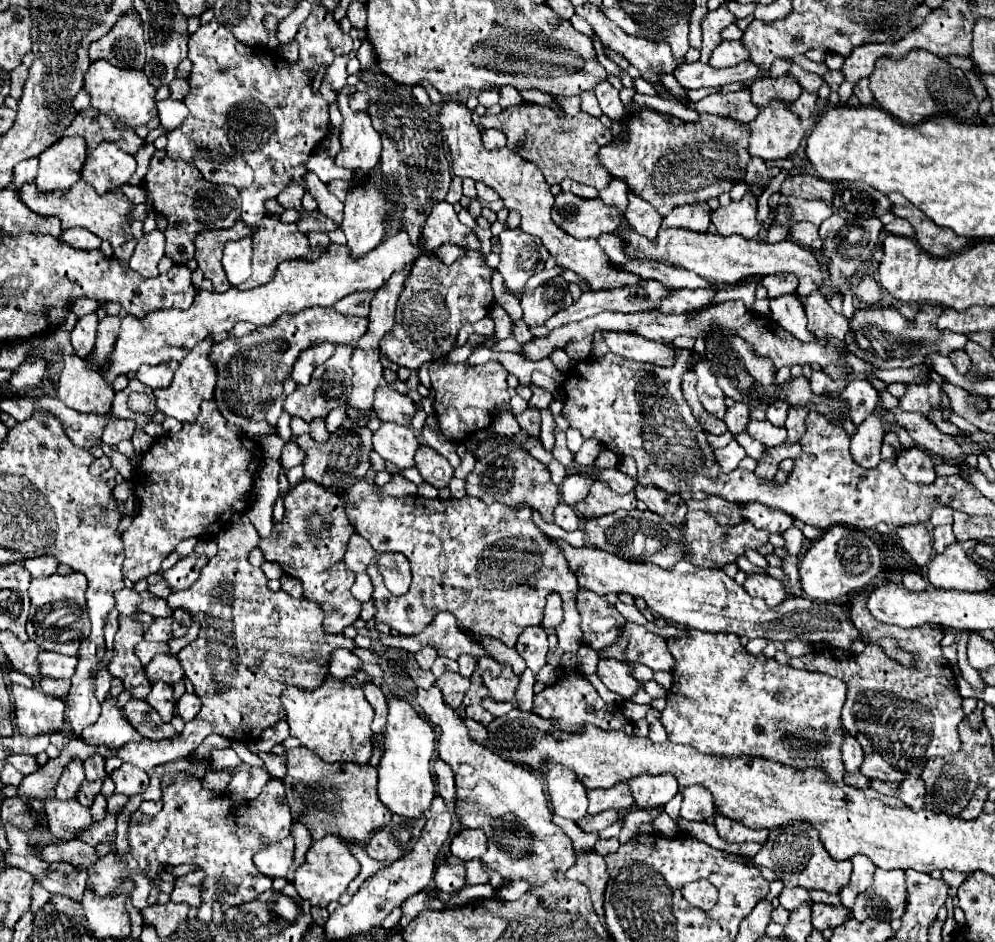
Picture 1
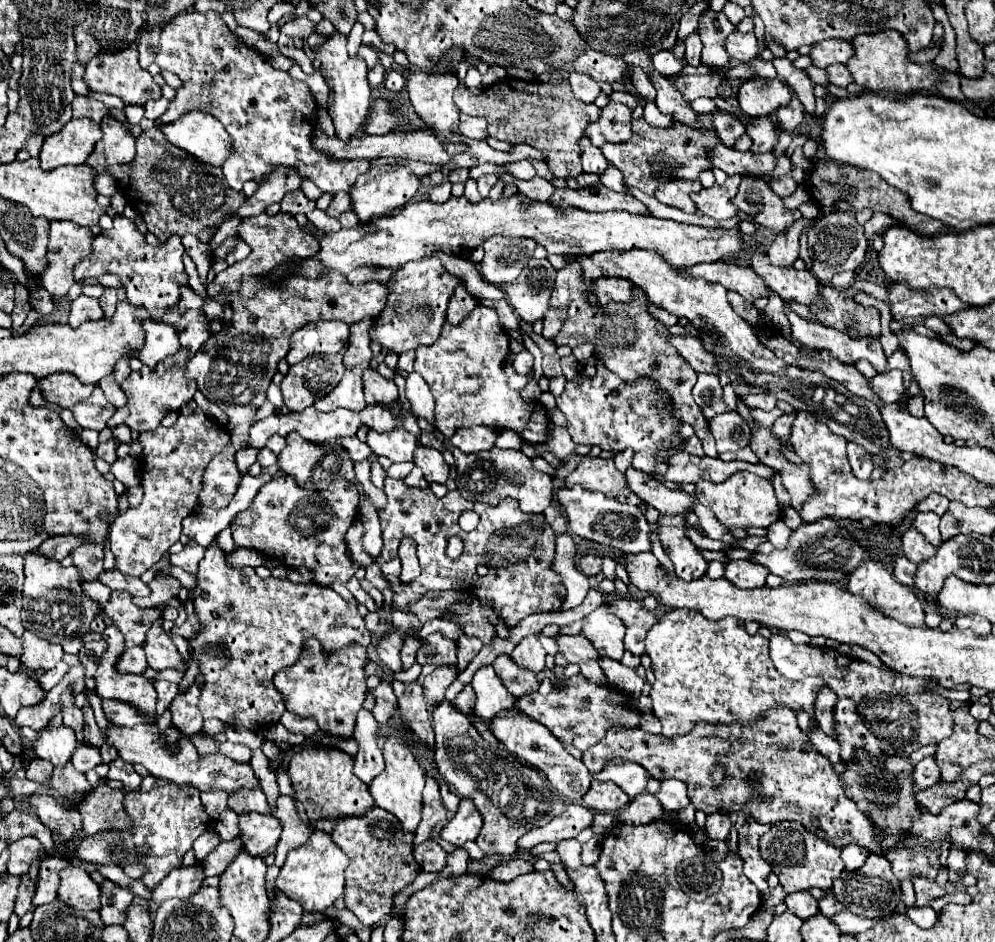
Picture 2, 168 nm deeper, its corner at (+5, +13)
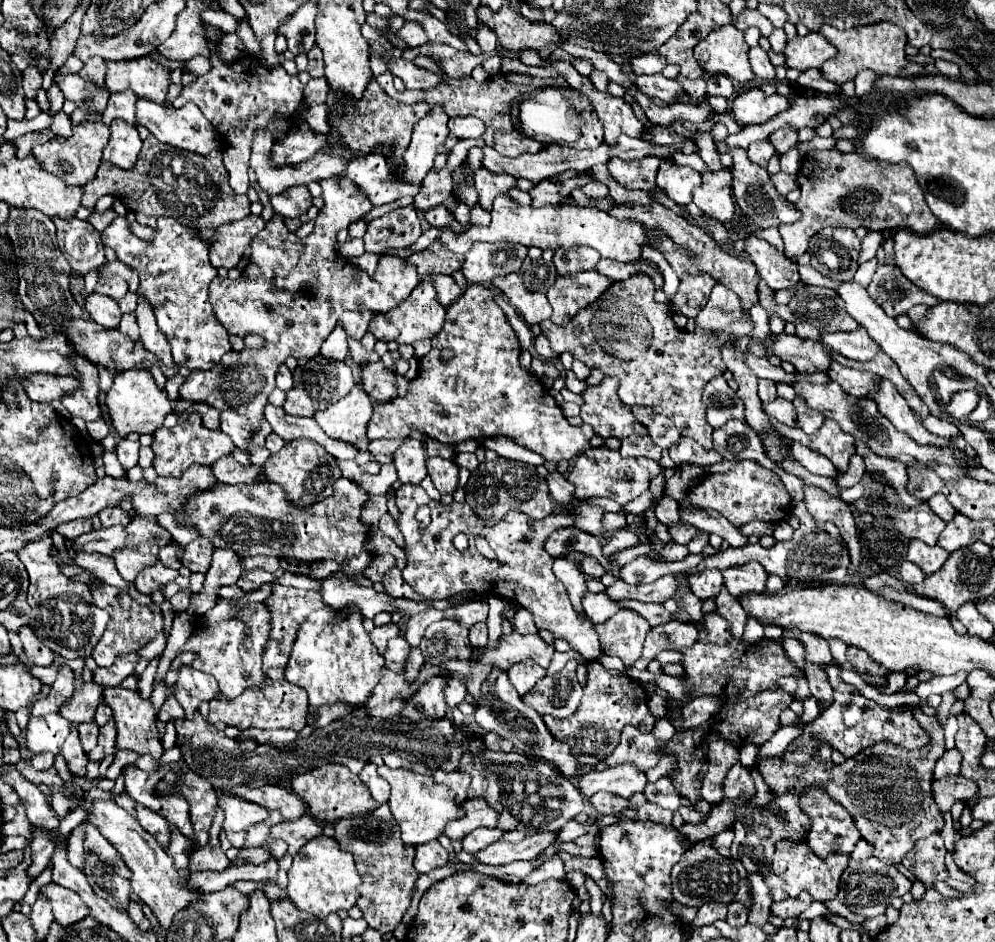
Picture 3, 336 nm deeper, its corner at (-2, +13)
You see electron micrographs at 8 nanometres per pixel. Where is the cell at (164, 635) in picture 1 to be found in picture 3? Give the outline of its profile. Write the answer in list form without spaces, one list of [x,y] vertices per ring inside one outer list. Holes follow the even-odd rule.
[[[156,562],[152,566],[146,566],[134,580],[136,588],[142,594],[150,594],[152,590],[158,590],[160,584],[168,584],[170,580],[174,580],[178,576],[178,570],[172,570],[168,566],[164,566],[162,562]]]

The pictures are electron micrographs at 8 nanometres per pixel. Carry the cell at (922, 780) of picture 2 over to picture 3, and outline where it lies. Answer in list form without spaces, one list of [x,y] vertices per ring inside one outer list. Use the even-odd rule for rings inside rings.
[[[956,748],[946,750],[942,754],[942,758],[936,762],[934,778],[944,778],[944,776],[956,776],[956,774],[960,774],[960,762],[962,762],[962,754]]]

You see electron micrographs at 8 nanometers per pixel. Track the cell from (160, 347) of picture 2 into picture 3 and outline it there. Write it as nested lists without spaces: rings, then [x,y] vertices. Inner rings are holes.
[[[144,298],[138,300],[136,318],[138,318],[140,340],[144,342],[144,348],[150,350],[150,352],[152,352],[158,360],[162,360],[166,366],[174,366],[172,354],[170,354],[170,344],[168,344],[166,336],[158,330],[156,318],[154,318],[154,310],[152,310],[152,306],[150,306],[148,300],[144,300]]]

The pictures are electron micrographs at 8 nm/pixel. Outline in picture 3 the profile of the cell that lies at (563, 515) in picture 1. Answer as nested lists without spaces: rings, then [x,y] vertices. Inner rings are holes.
[[[572,526],[572,528],[558,528],[558,530],[554,530],[552,536],[546,540],[544,548],[554,558],[560,556],[560,554],[566,554],[566,552],[590,554],[590,556],[598,558],[606,572],[610,572],[611,563],[602,554],[602,544],[598,542],[598,538],[594,534],[586,534],[580,528]]]

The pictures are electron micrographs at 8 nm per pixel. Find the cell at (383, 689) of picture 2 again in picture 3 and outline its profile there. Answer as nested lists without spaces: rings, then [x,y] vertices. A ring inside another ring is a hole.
[[[430,678],[422,684],[420,692],[412,696],[412,700],[402,708],[402,716],[412,720],[440,720],[446,714],[446,702],[442,686],[446,684],[446,678]]]

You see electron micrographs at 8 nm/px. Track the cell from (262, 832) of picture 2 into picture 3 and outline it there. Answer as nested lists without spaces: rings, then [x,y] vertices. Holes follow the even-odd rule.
[[[218,794],[218,806],[224,810],[222,830],[226,832],[226,838],[236,848],[244,846],[248,826],[258,824],[264,818],[268,818],[268,810],[262,810],[258,804],[246,802],[246,800],[238,798],[238,796]]]

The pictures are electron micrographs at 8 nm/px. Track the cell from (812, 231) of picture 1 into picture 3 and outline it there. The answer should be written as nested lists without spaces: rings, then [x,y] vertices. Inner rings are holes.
[[[716,124],[710,134],[712,134],[712,138],[718,140],[716,146],[718,146],[718,152],[720,152],[720,154],[732,152],[732,156],[734,156],[734,164],[732,164],[732,170],[734,170],[734,172],[732,172],[732,174],[734,174],[736,178],[734,178],[734,182],[732,182],[732,192],[734,192],[734,198],[736,198],[740,210],[744,212],[744,216],[746,216],[750,222],[754,222],[758,228],[770,228],[770,226],[780,226],[780,224],[784,224],[784,222],[796,222],[796,220],[798,220],[798,210],[794,208],[792,202],[788,202],[782,194],[778,194],[778,192],[774,190],[774,184],[772,184],[770,176],[768,176],[768,172],[766,172],[764,168],[760,168],[760,166],[754,166],[754,164],[746,158],[746,150],[742,150],[742,148],[732,148],[732,150],[730,150],[726,144],[722,144],[722,140],[728,136],[726,126]]]

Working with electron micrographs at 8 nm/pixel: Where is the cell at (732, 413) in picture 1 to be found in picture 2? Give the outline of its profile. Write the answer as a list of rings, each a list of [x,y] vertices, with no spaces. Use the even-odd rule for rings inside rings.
[[[735,410],[717,414],[715,418],[709,420],[711,432],[717,442],[717,452],[735,452],[743,446],[749,444],[751,440],[751,430],[743,418]]]

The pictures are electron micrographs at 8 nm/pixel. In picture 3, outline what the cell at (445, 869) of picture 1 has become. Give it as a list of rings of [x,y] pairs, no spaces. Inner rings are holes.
[[[426,842],[422,846],[416,846],[416,858],[414,868],[422,872],[432,872],[434,868],[440,868],[448,864],[448,852],[440,846],[440,842]]]

